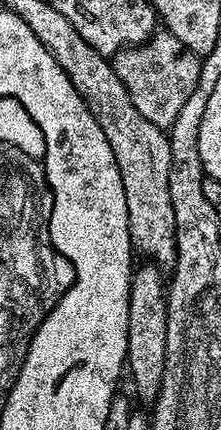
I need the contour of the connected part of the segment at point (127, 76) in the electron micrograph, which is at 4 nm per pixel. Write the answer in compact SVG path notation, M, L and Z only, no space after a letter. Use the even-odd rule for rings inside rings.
M165 29L157 30L145 43L126 47L123 51L117 51L114 56L116 72L122 85L126 85L126 93L130 93L130 101L134 101L134 109L138 109L138 113L142 113L146 121L165 129L171 128L182 105L186 105L190 93L194 93L201 62L201 56L196 55Z

